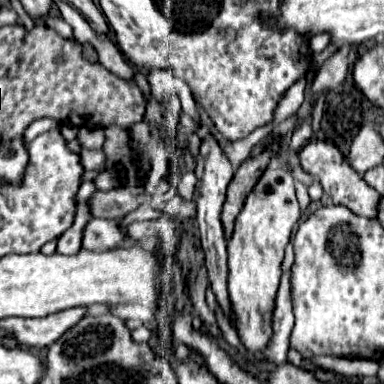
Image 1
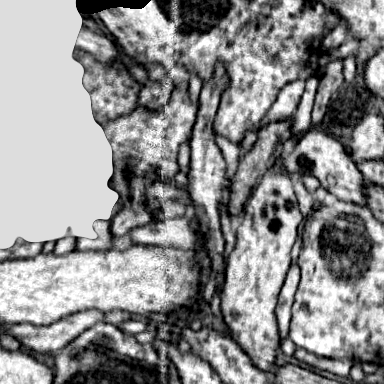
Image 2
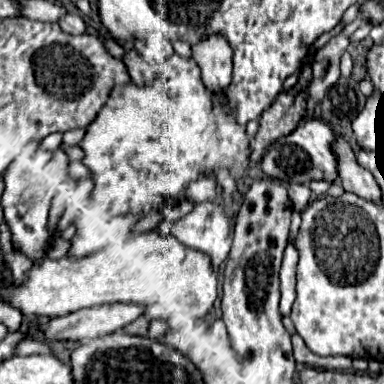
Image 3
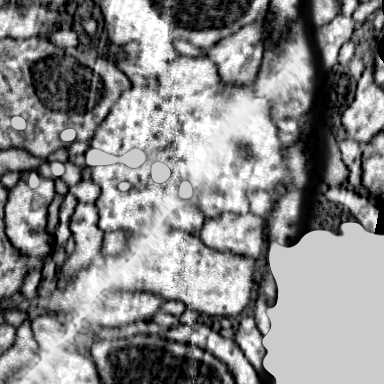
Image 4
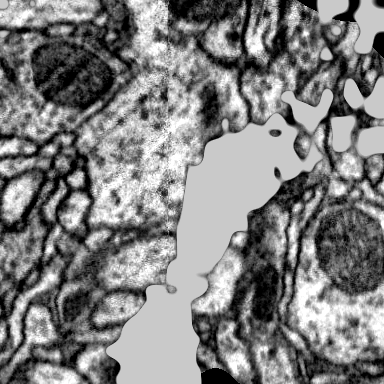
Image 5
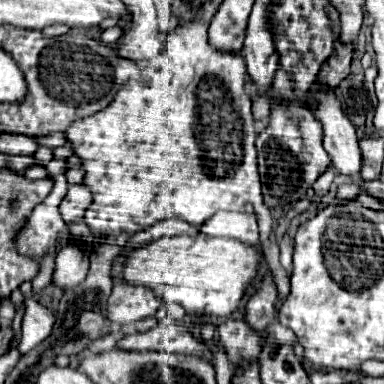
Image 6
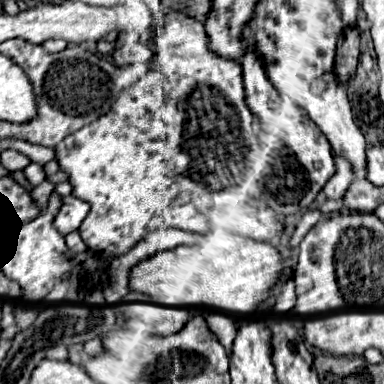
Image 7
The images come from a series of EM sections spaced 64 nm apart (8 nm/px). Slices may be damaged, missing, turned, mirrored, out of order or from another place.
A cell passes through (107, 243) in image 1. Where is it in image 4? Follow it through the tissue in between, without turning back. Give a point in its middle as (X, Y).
(84, 224)

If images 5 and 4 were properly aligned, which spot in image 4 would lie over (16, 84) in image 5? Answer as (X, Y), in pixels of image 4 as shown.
(15, 94)

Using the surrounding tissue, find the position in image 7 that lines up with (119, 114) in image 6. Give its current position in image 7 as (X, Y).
(115, 126)

